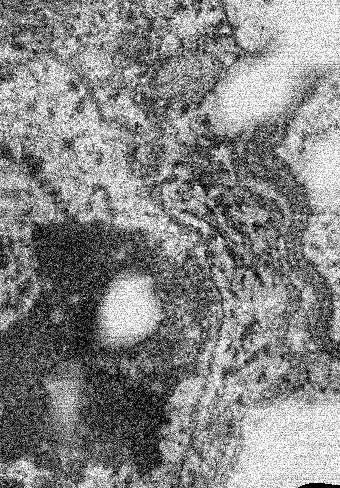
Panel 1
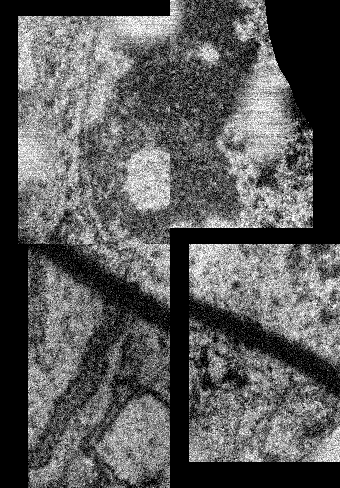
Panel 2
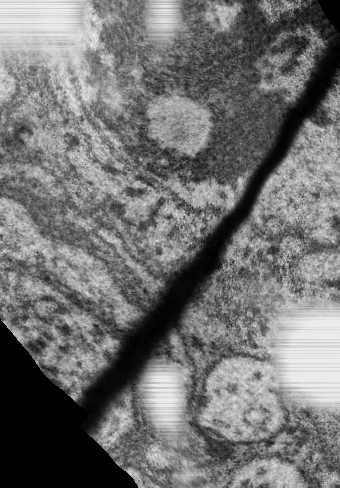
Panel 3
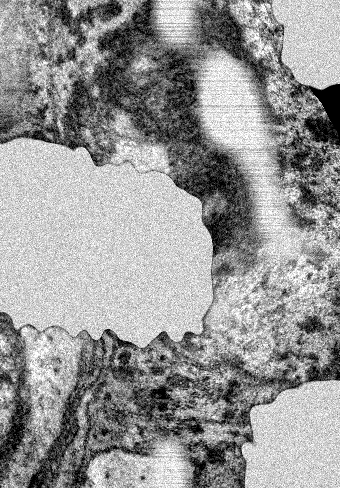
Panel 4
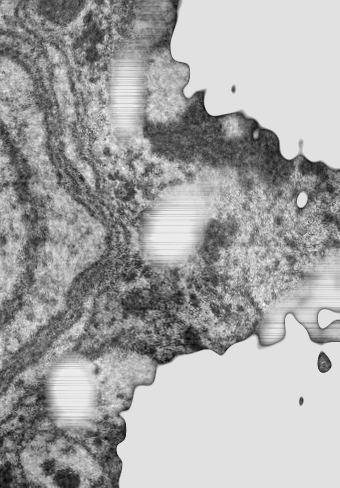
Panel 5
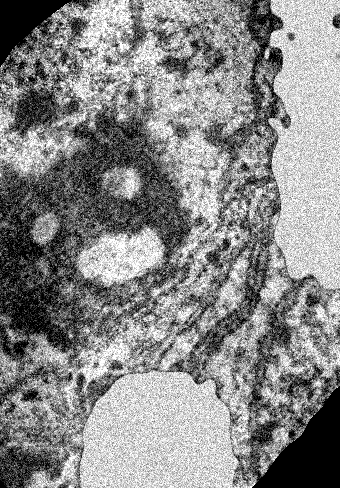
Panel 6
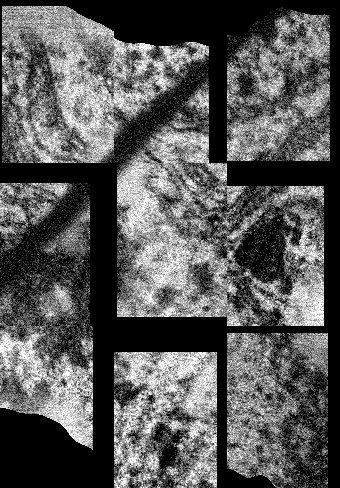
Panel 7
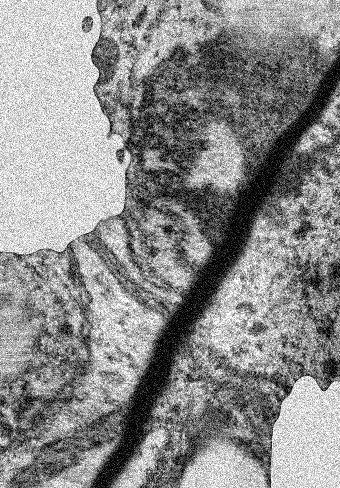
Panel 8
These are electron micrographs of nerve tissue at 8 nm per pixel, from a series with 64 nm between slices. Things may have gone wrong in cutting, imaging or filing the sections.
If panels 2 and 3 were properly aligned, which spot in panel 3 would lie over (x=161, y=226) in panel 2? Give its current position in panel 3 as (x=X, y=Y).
(x=216, y=156)

